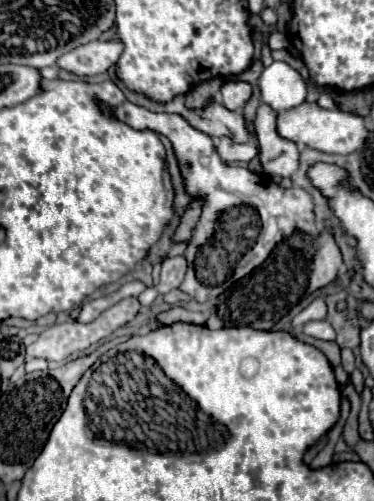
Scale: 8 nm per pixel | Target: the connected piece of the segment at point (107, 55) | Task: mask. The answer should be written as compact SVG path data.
M116 39L92 41L62 55L58 59L58 67L72 71L80 77L98 75L98 73L106 73L112 65L116 65L122 51L124 51L124 45Z

